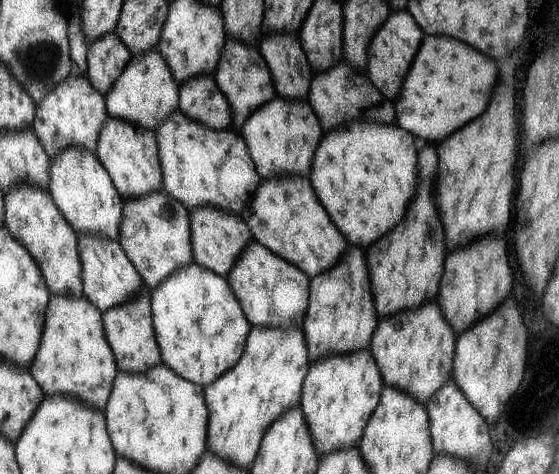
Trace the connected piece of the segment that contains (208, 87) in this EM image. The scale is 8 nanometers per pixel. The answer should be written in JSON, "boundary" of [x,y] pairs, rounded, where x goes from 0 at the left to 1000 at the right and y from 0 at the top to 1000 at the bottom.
{"boundary":[[[383,158],[345,160],[322,177],[318,228],[342,253],[381,274],[415,270],[419,236]]]}

